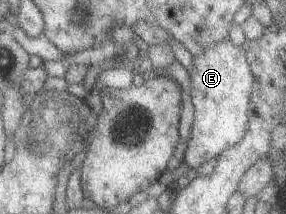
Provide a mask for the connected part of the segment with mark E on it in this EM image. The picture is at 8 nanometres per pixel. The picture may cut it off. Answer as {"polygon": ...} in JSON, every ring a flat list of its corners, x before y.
{"polygon":[[229,39,215,42,199,56,192,56,191,72,188,74,190,102,194,114,183,162,189,169,197,169,236,144,245,134,253,76,244,58,243,48,234,45]]}

